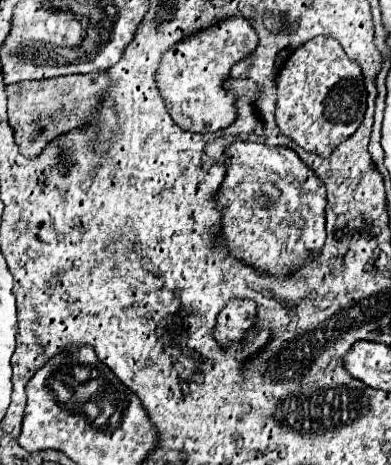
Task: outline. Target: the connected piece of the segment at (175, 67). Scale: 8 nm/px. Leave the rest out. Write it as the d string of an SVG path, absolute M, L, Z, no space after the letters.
M230 16L222 22L212 24L210 28L198 30L168 52L162 54L162 62L156 70L156 88L166 104L172 120L186 132L206 134L218 132L234 124L238 118L236 94L224 88L224 82L230 78L234 64L246 60L254 54L258 46L258 34L244 16Z

